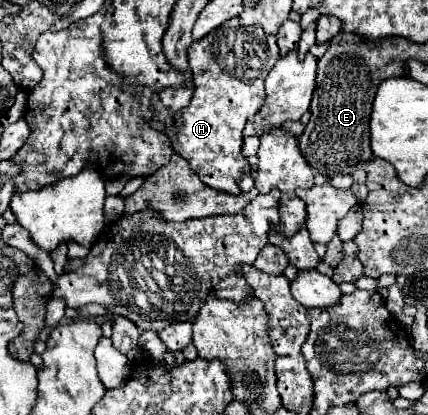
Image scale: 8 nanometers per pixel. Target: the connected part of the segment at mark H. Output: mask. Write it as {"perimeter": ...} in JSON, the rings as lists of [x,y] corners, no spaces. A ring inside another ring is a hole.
{"perimeter":[[[240,18],[224,22],[216,32],[192,42],[188,48],[196,88],[190,106],[176,114],[174,124],[178,130],[170,130],[170,138],[174,152],[188,160],[206,186],[232,196],[240,194],[238,180],[250,174],[250,164],[242,156],[242,130],[248,116],[256,114],[264,104],[264,76],[278,58],[276,38],[266,36],[258,26],[244,26]]]}

